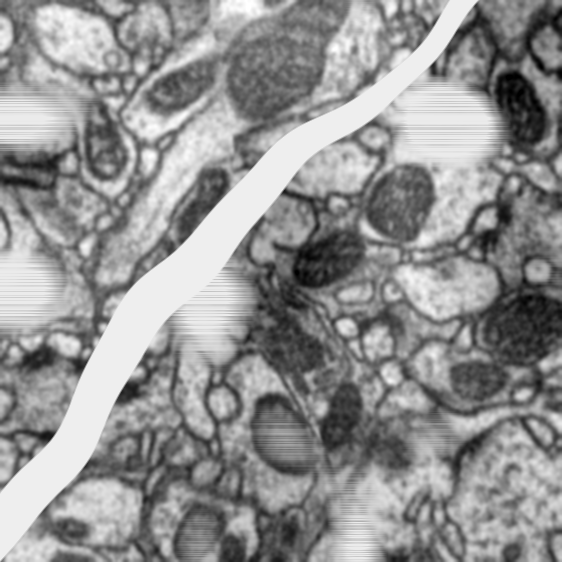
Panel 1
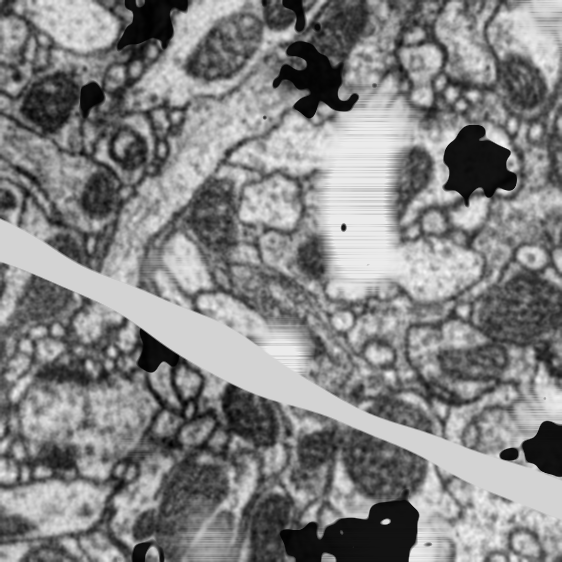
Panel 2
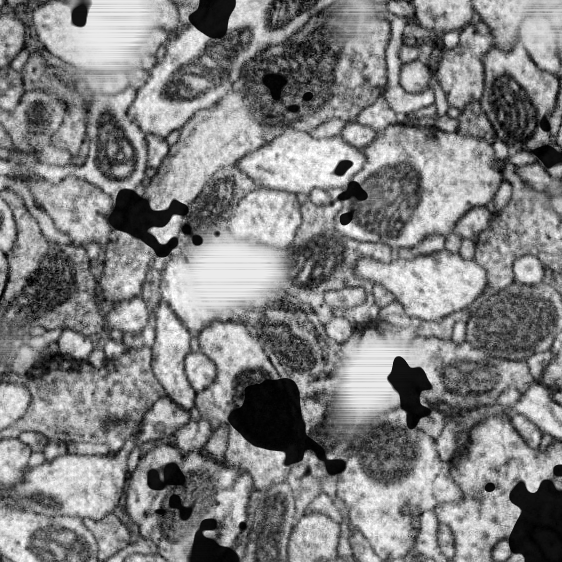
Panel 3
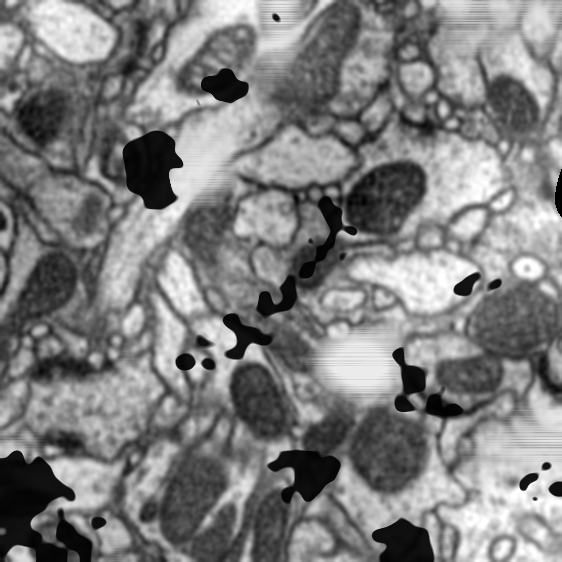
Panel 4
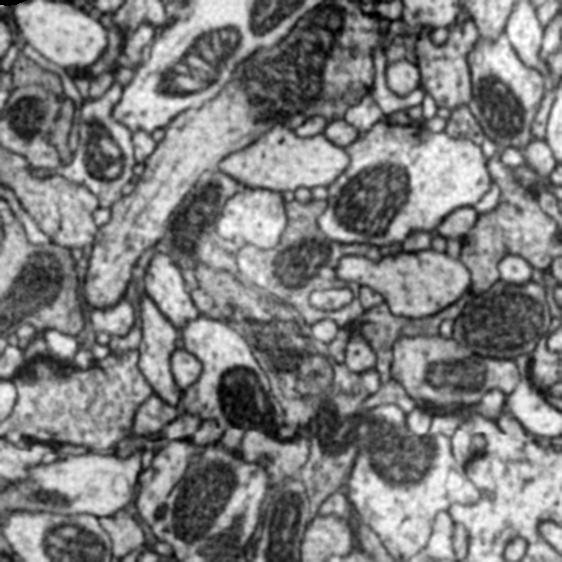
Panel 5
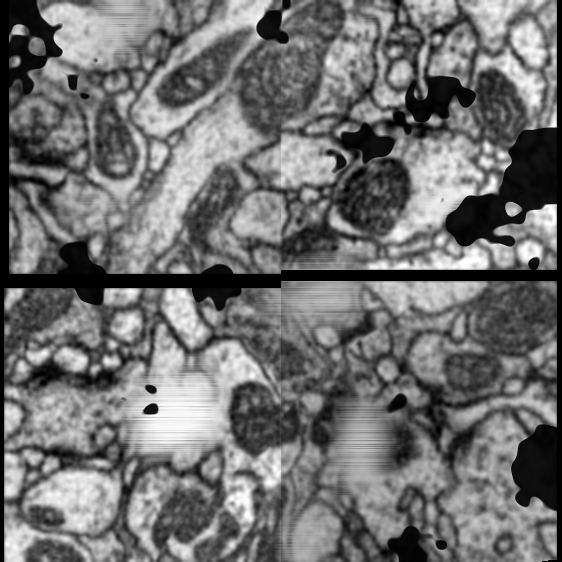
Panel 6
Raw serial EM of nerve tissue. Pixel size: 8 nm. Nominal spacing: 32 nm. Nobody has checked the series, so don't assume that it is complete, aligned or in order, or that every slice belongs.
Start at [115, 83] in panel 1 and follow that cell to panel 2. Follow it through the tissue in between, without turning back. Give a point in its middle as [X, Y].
[116, 76]

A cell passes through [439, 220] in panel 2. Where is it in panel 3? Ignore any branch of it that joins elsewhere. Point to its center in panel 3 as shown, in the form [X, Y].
[433, 243]

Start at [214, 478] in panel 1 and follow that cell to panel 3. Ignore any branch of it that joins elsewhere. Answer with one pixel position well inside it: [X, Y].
[196, 434]

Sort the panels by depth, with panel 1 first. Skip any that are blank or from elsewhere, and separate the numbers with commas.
1, 6, 3, 5, 4, 2

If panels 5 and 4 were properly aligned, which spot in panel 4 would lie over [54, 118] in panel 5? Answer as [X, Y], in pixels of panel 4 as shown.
[67, 118]

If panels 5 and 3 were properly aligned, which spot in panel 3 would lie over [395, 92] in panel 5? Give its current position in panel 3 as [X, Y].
[408, 92]

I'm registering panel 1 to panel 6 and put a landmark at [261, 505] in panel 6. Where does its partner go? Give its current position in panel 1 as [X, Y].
[265, 528]

